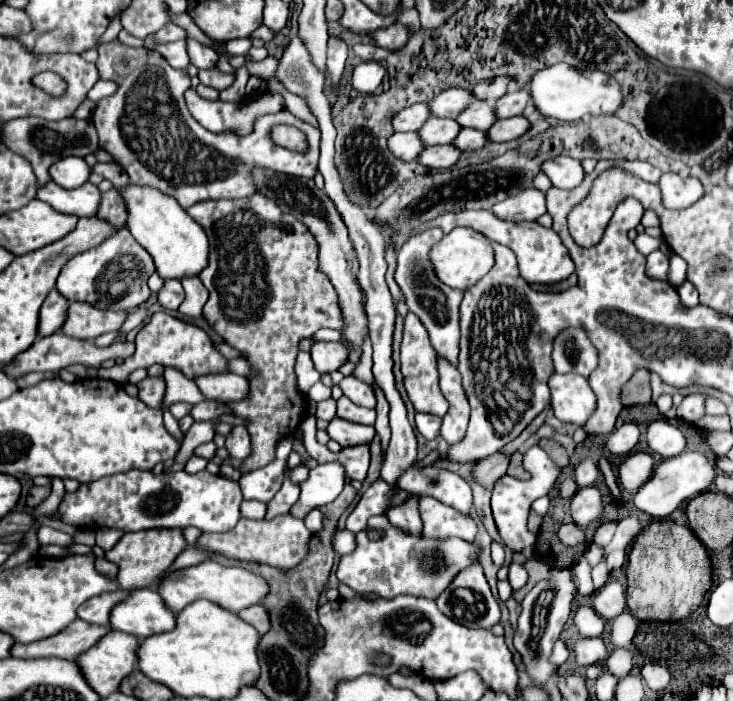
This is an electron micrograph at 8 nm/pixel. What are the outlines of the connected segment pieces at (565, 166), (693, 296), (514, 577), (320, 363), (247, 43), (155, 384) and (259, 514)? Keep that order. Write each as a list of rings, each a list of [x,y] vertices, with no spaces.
[[[553,157],[541,165],[541,171],[551,179],[553,187],[559,189],[575,189],[583,181],[581,161],[573,157]]]
[[[683,281],[679,287],[675,287],[677,289],[677,293],[679,293],[679,297],[681,297],[681,303],[685,305],[685,307],[695,307],[695,305],[699,305],[699,295],[697,295],[697,291],[695,291],[695,285],[691,283],[691,281]]]
[[[511,563],[508,571],[508,580],[513,589],[521,589],[527,583],[527,571],[520,564]]]
[[[311,341],[311,359],[315,363],[315,369],[319,373],[333,373],[337,371],[343,361],[347,359],[347,345],[337,343],[325,343],[325,341]]]
[[[235,39],[235,41],[227,41],[227,51],[231,55],[247,55],[251,47],[251,39]]]
[[[147,377],[139,383],[139,399],[147,403],[147,407],[159,407],[165,393],[165,381],[159,377]]]
[[[243,501],[241,505],[241,513],[247,519],[263,519],[267,511],[267,505],[261,501]]]

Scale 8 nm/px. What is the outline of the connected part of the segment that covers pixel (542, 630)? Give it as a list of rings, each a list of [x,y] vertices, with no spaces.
[[[555,569],[553,577],[549,581],[537,583],[523,599],[523,611],[517,623],[517,631],[513,635],[513,645],[519,651],[527,675],[531,677],[531,681],[535,685],[543,685],[551,679],[551,675],[557,673],[557,665],[553,665],[549,661],[551,657],[551,649],[555,645],[555,641],[559,639],[563,625],[567,623],[569,615],[571,615],[571,601],[575,597],[575,585],[569,577],[567,569]]]

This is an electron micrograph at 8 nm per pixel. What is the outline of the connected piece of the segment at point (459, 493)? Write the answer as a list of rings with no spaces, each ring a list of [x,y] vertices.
[[[409,467],[403,477],[399,479],[399,487],[411,493],[421,493],[421,495],[431,495],[459,511],[463,511],[465,515],[469,515],[471,511],[471,487],[465,479],[461,479],[459,475],[445,471],[445,469],[437,469],[437,467],[423,467],[423,469],[415,469]]]

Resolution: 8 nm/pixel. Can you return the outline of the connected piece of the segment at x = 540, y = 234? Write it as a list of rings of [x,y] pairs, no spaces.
[[[459,211],[459,213],[445,213],[439,219],[425,223],[423,227],[415,229],[413,233],[431,229],[431,227],[441,227],[443,233],[449,233],[455,227],[471,227],[483,235],[487,235],[491,241],[497,241],[501,245],[507,245],[519,263],[519,271],[521,277],[527,283],[559,283],[563,279],[567,279],[573,271],[575,265],[569,257],[567,247],[563,245],[563,241],[559,239],[559,235],[553,229],[545,229],[539,223],[511,223],[511,221],[503,221],[499,217],[495,217],[491,211]]]

